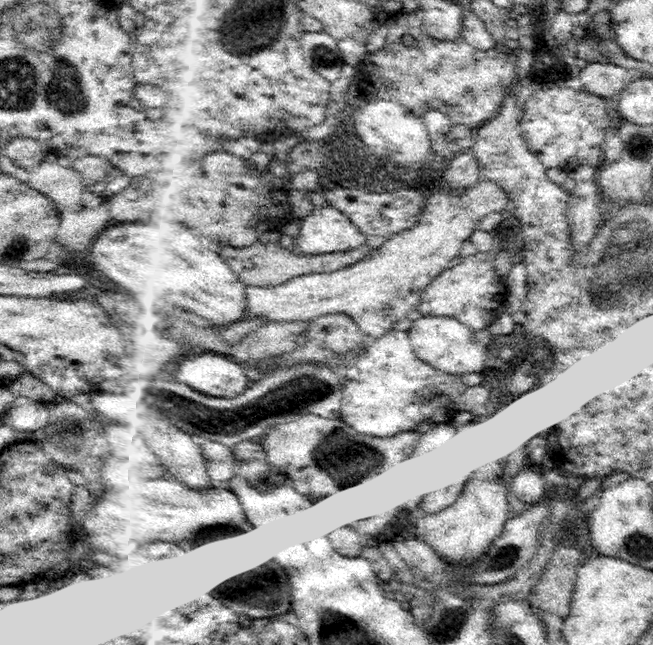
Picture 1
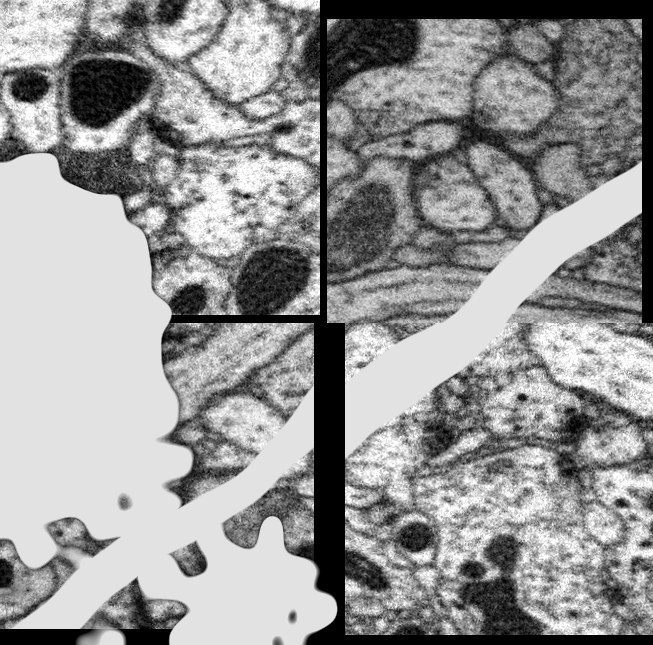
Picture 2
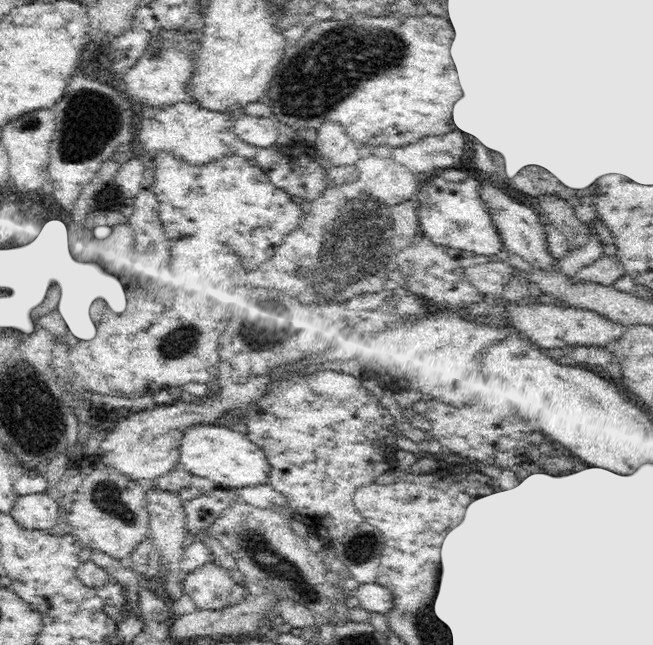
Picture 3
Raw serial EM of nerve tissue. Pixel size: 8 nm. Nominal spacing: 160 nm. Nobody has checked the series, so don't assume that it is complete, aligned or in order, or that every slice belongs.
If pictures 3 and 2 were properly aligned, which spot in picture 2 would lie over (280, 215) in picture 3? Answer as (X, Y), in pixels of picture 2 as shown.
(294, 179)

